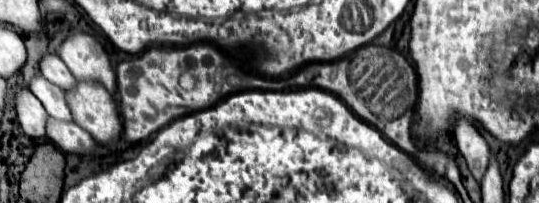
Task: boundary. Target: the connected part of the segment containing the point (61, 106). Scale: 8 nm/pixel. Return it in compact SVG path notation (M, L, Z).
M39 76L39 78L33 78L31 92L41 100L41 104L47 110L49 116L53 116L57 120L63 120L63 122L73 120L71 110L69 110L67 102L65 102L65 94L61 92L61 88L57 88L55 84L49 84L49 80Z

